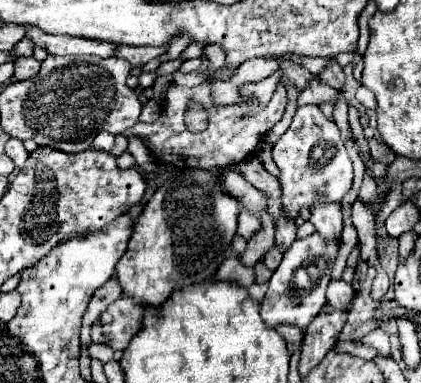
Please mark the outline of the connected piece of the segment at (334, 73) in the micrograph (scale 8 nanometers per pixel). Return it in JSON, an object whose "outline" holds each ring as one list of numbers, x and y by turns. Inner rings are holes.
{"outline":[[330,60,328,68,320,74,320,80,322,80,324,84,336,88,336,90,344,90,344,84,346,84,346,76,344,76,344,72,342,72,342,68,338,66,336,60]]}

